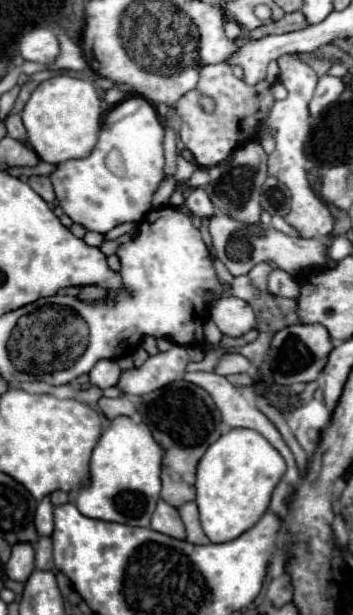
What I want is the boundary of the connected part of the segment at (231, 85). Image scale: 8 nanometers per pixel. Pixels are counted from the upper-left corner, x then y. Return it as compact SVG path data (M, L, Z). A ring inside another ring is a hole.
M214 64L214 66L202 66L200 68L200 80L194 90L184 94L176 102L176 114L182 118L180 128L180 140L184 146L194 154L196 162L200 166L216 166L226 156L230 156L238 146L246 144L248 140L262 138L262 134L272 134L270 128L264 124L264 116L270 112L274 104L272 86L264 80L254 86L244 84L244 80L234 78L232 68L228 64ZM202 94L208 94L216 102L216 110L212 114L204 112L198 104L198 98Z

